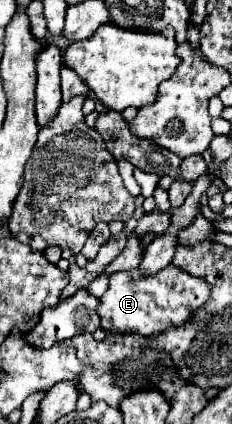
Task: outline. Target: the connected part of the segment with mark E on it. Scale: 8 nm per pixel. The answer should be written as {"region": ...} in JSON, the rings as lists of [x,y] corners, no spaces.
{"region":[[[168,264],[162,272],[156,272],[150,278],[138,276],[138,268],[128,272],[116,272],[110,276],[110,288],[100,298],[100,316],[102,328],[118,334],[146,334],[156,336],[172,326],[186,324],[192,314],[206,304],[210,298],[210,284],[198,276],[186,274],[182,268]]]}

